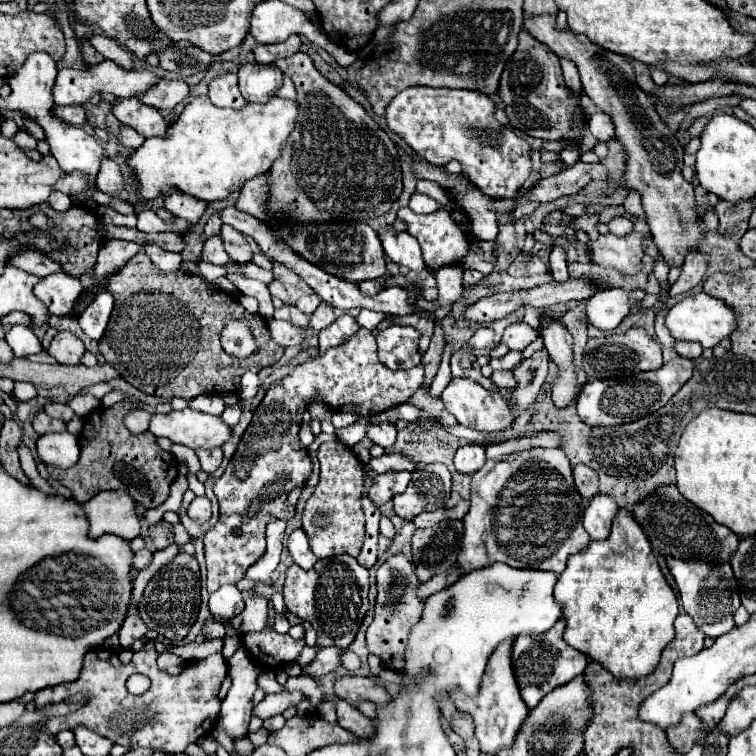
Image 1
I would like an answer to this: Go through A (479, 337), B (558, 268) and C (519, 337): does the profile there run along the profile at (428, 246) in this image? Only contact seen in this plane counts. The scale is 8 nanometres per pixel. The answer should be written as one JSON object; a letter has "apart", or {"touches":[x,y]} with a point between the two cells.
{"A":"apart","B":"apart","C":"apart"}

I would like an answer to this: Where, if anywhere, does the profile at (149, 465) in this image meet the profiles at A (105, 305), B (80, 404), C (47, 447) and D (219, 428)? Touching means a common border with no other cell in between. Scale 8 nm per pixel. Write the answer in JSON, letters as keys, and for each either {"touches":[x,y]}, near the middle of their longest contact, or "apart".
{"A":"apart","B":{"touches":[91,411]},"C":{"touches":[74,464]},"D":{"touches":[152,433]}}

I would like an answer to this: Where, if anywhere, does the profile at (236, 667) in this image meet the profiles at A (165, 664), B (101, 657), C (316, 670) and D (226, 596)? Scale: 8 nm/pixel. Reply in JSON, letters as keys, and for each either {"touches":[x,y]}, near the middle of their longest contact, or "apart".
{"A":"apart","B":{"touches":[219,711]},"C":"apart","D":"apart"}

